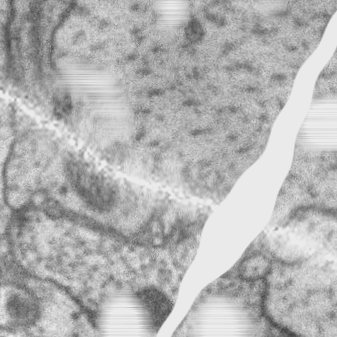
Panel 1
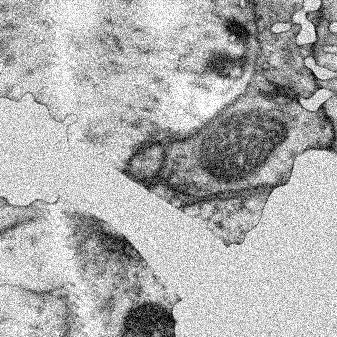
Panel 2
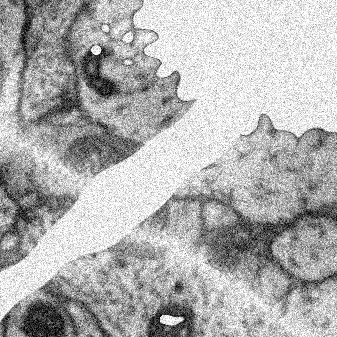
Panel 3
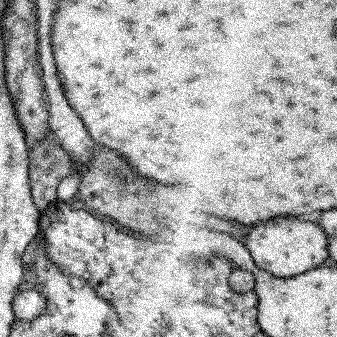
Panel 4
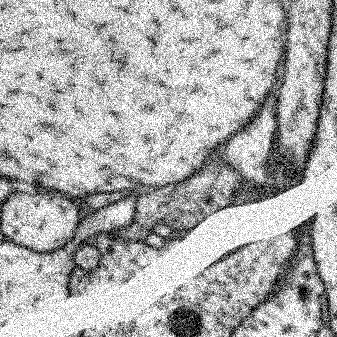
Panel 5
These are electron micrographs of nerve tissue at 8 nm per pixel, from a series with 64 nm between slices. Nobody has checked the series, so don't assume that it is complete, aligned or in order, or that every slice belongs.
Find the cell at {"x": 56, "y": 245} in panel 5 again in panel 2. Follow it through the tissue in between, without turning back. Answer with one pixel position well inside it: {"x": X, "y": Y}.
{"x": 36, "y": 255}

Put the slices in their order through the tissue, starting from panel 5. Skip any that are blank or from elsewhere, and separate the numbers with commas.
5, 4, 1, 3, 2

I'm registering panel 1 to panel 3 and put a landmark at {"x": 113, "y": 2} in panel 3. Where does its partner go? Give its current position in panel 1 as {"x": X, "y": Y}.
{"x": 111, "y": 8}

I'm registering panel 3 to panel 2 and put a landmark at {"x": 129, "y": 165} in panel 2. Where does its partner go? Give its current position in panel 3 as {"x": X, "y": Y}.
{"x": 233, "y": 213}

